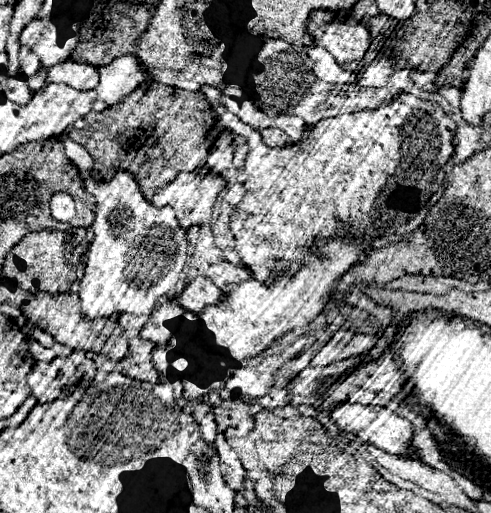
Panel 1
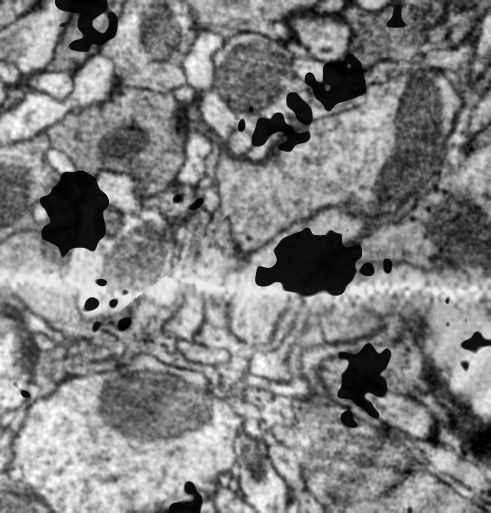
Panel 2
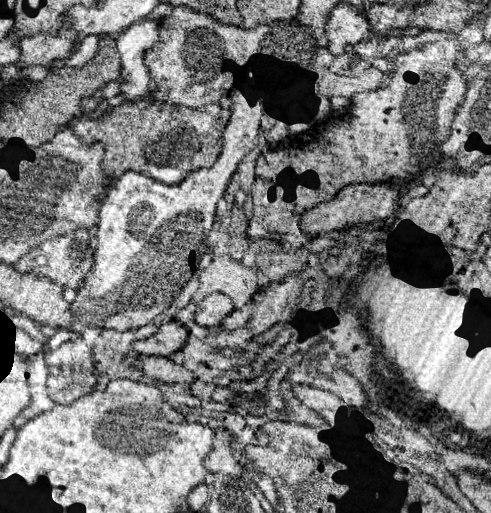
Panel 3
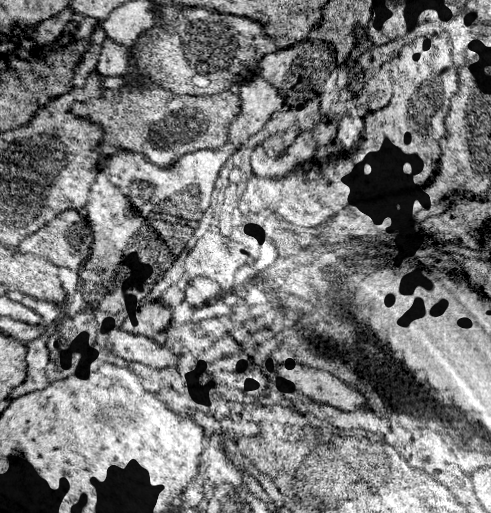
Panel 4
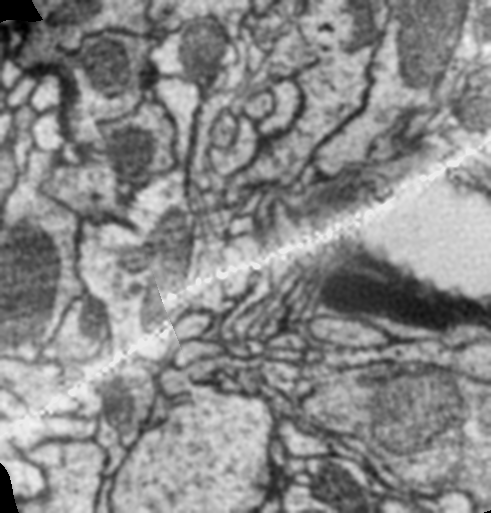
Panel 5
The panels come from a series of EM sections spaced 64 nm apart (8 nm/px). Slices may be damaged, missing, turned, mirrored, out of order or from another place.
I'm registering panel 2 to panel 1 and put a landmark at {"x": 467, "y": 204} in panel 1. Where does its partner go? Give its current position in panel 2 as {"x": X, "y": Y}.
{"x": 461, "y": 189}

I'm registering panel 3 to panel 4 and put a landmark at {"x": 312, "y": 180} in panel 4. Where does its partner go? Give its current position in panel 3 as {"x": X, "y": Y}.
{"x": 313, "y": 154}

